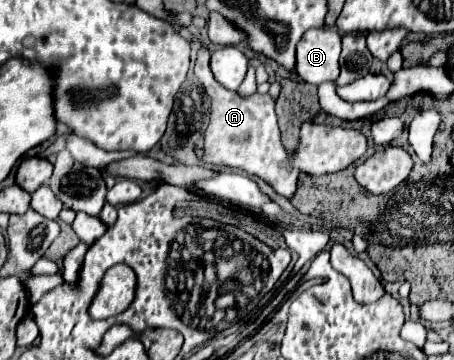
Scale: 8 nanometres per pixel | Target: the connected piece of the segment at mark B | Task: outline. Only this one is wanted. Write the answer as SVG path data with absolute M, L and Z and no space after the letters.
M308 29L296 45L296 71L302 81L320 85L338 77L340 35L336 29Z

